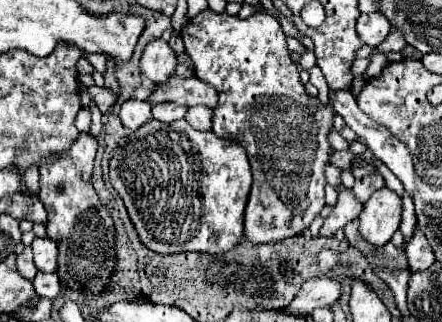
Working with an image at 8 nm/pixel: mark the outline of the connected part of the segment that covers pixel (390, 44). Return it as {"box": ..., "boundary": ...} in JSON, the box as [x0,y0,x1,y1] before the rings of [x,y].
{"box":[369,27,407,59],"boundary":[[[392,27],[389,35],[382,42],[382,44],[375,47],[373,54],[369,58],[371,59],[372,56],[377,53],[383,53],[387,55],[389,52],[392,51],[400,52],[406,44],[407,43],[402,33],[398,29]]]}

